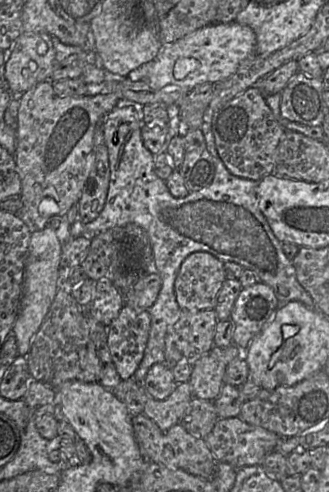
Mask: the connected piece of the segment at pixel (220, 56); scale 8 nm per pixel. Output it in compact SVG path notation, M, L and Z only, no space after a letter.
M215 22L162 46L146 82L155 90L179 88L188 93L201 84L216 84L231 76L244 60L256 55L255 48L256 34L249 26Z

